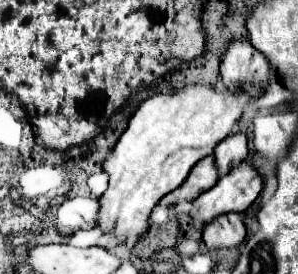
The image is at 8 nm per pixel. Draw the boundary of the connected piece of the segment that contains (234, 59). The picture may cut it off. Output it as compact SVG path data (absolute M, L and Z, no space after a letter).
M245 39L231 41L221 57L221 77L227 89L237 89L247 81L267 85L269 69L267 57Z

